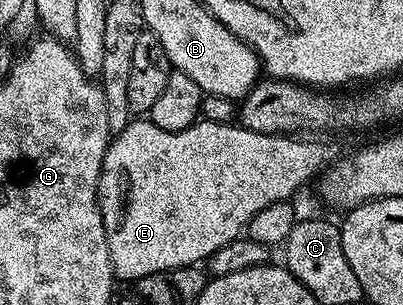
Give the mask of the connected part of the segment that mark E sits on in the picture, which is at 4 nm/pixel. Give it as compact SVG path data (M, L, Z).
M136 118L128 123L125 128L115 133L111 137L106 158L102 162L100 171L100 181L98 182L98 202L100 203L100 213L102 222L106 230L106 242L110 250L110 262L112 263L112 274L117 281L129 280L135 282L146 278L146 274L158 274L162 270L174 270L175 268L190 268L207 261L208 257L214 255L222 246L230 242L241 239L245 235L248 223L266 206L274 206L274 202L283 200L291 201L292 195L299 190L303 184L308 184L317 179L329 166L336 163L338 151L331 144L328 138L308 138L312 140L300 140L299 135L289 134L287 136L275 136L274 134L258 134L254 130L241 128L239 123L229 122L219 124L213 120L201 119L199 122L191 124L186 130L181 132L171 132L162 130L154 126L147 118Z

